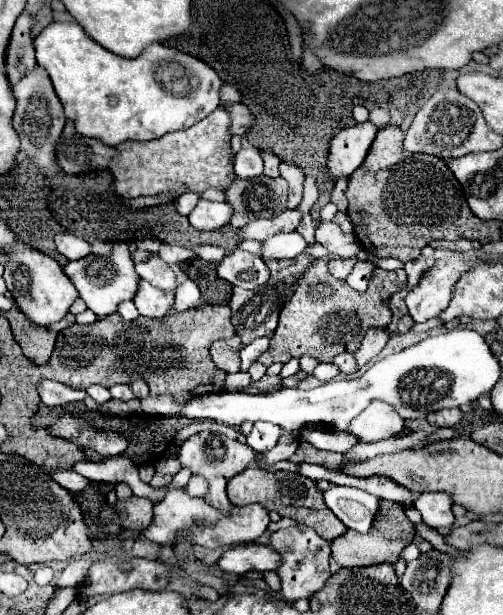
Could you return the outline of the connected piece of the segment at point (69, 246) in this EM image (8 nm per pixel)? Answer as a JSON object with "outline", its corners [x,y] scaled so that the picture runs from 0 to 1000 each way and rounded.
{"outline":[[[135,377],[111,380],[107,390],[111,390],[111,407],[115,407],[123,416],[131,416],[135,423],[159,423],[159,420],[183,413],[183,400],[179,400],[171,390],[151,387],[151,384],[135,380]]]}

